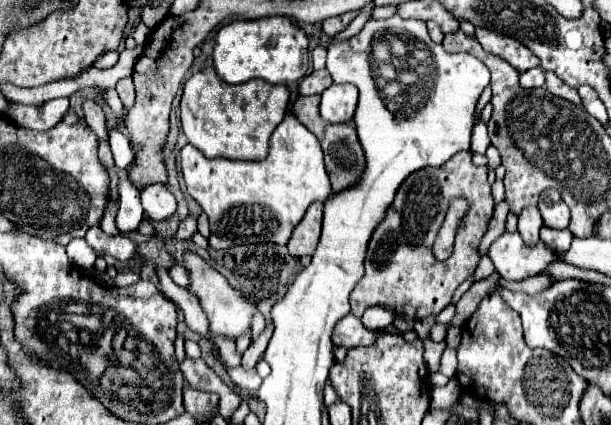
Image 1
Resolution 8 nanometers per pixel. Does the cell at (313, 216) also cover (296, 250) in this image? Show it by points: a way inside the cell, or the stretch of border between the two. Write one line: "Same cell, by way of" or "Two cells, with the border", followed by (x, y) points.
Same cell, by way of (298, 232)

